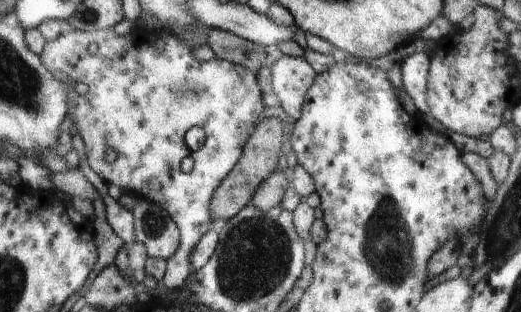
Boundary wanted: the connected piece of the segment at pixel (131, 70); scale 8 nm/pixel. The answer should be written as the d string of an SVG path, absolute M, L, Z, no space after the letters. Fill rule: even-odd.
M136 25L132 28L132 31L128 35L120 35L114 31L114 28L106 28L101 30L94 30L93 32L81 32L80 30L75 30L72 27L65 29L55 40L50 40L45 42L42 53L39 55L41 57L42 63L48 68L48 71L53 73L53 76L59 81L68 83L70 87L74 87L76 83L85 83L88 85L88 93L84 96L74 93L74 97L68 99L68 117L72 119L74 130L80 137L82 137L85 145L86 155L90 167L104 179L104 181L109 185L114 183L114 185L120 185L124 189L124 193L134 195L136 198L148 200L150 202L155 202L161 208L164 208L173 218L176 225L178 226L179 232L181 233L181 243L180 247L177 249L175 255L167 261L167 266L165 269L164 277L161 279L161 290L165 292L178 292L184 288L188 278L192 275L194 270L192 267L192 253L193 249L197 247L200 241L203 239L206 232L210 231L210 224L212 223L213 217L211 216L210 202L213 198L214 192L218 189L220 182L232 171L232 168L236 165L236 162L240 159L242 150L248 141L248 138L252 135L254 131L254 125L258 121L258 115L262 113L262 100L263 93L260 93L260 88L258 87L258 82L256 77L254 77L254 72L246 69L244 66L234 64L226 60L220 60L218 58L211 59L209 61L197 60L192 50L194 47L190 47L188 44L182 41L180 36L176 34L172 35L166 31L166 29L148 29L148 27L139 27ZM90 42L98 44L98 51L95 55L90 55L88 53L88 45ZM178 87L180 91L184 87L194 87L198 89L200 93L193 93L192 89L187 90L192 95L182 95L178 99ZM191 127L202 127L206 133L205 144L201 146L196 151L190 150L185 142L185 133ZM106 149L112 149L116 153L116 159L114 161L106 161L104 158L104 153ZM184 157L191 157L194 161L192 165L192 170L185 173L180 168L180 163Z

